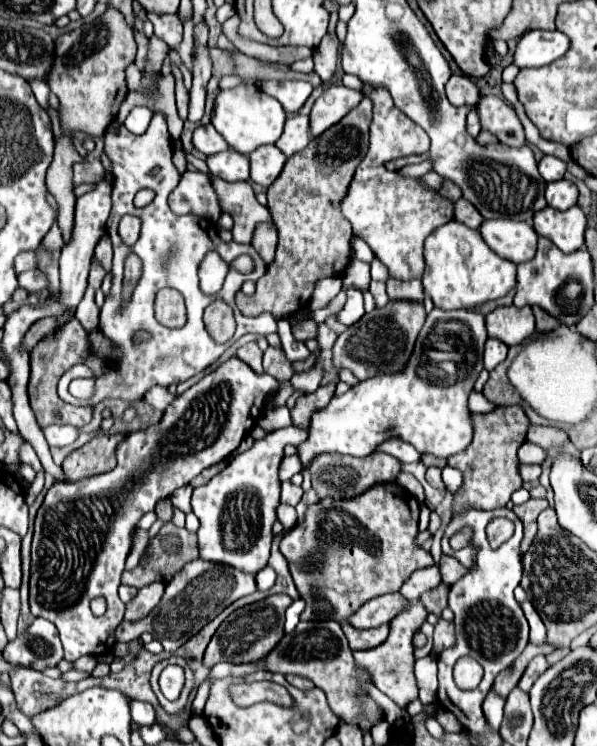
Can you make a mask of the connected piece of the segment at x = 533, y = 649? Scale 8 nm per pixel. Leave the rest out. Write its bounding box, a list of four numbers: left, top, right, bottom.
[494,643,555,699]

